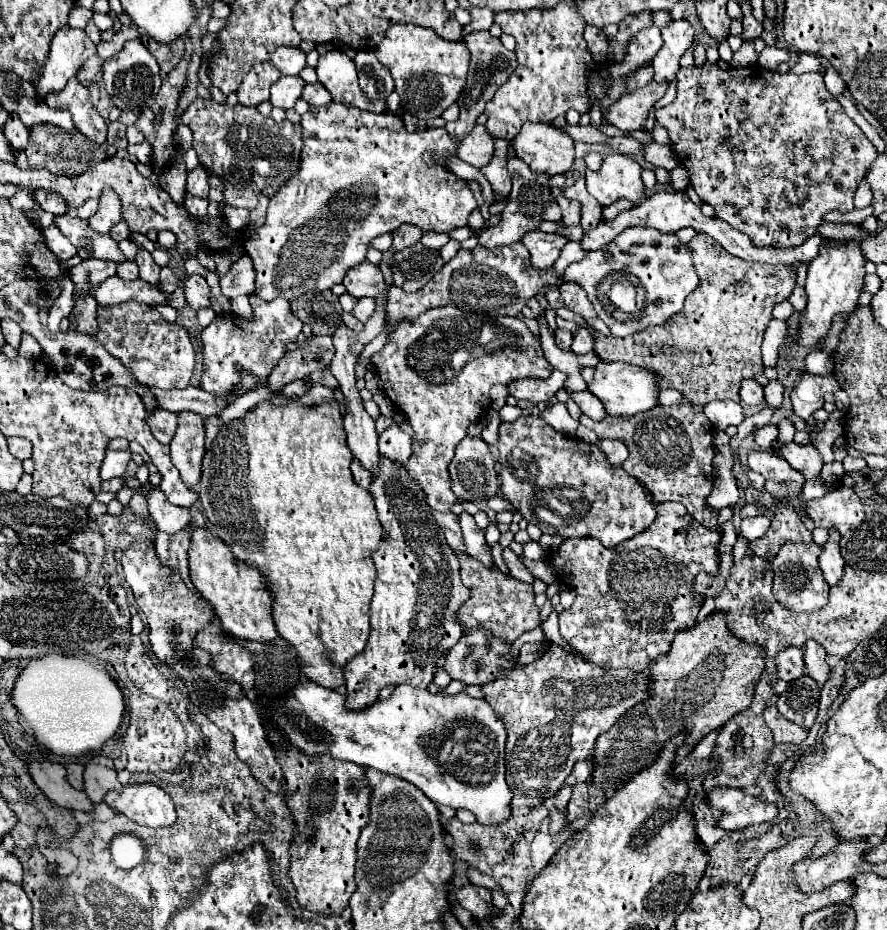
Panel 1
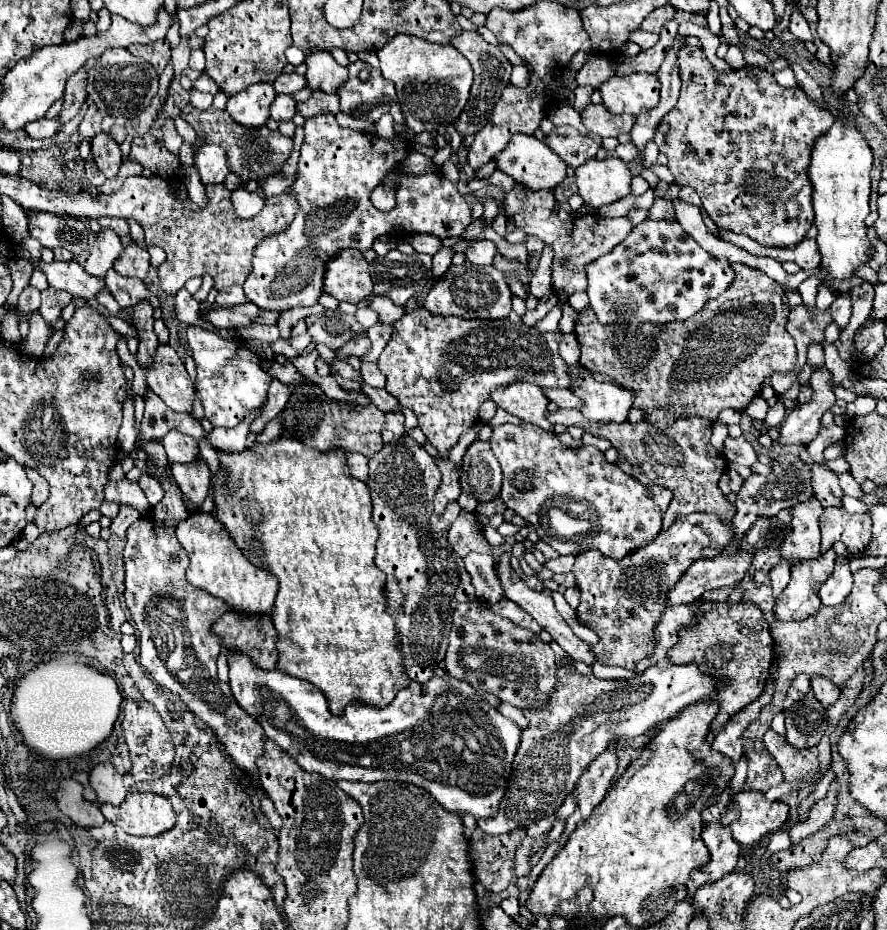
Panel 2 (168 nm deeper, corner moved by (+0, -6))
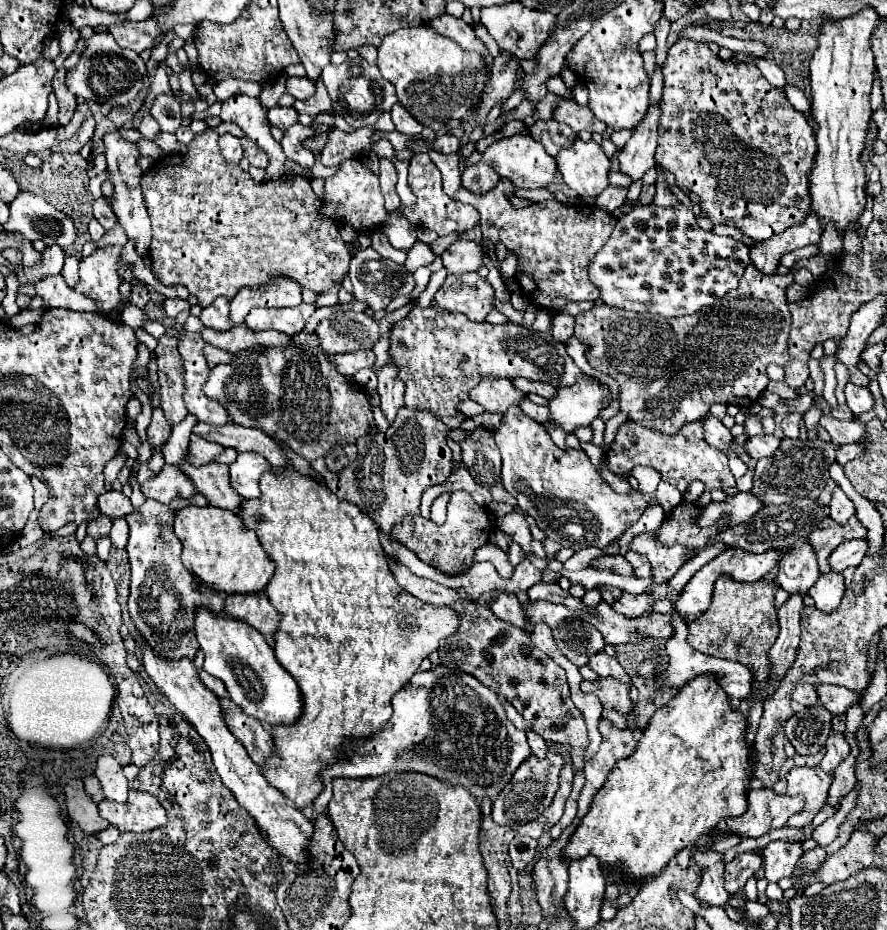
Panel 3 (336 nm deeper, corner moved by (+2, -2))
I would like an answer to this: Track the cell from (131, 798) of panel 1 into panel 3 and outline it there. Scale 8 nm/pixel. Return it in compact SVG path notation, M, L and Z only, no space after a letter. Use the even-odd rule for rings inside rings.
M129 790L125 804L111 800L99 802L99 814L119 830L129 832L147 832L167 824L167 814L159 800L153 794L139 790Z

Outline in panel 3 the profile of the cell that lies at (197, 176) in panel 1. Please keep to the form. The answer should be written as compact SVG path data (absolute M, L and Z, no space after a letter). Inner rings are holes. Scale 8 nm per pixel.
M225 134L219 138L219 150L221 150L225 162L237 164L243 158L243 148L239 144L239 138L235 138L231 134Z

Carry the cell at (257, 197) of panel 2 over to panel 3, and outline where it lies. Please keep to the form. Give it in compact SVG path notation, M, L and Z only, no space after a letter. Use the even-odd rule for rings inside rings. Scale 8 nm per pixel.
M233 96L223 102L221 110L221 120L223 122L233 122L241 130L245 130L245 136L259 144L263 152L269 156L267 164L267 174L265 180L275 180L285 174L285 154L281 144L271 136L269 132L269 120L267 120L267 108L261 104L259 98L251 96Z

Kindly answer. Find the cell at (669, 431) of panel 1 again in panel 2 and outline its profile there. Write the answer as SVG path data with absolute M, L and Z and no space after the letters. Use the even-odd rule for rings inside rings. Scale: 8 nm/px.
M561 410L547 414L551 424L563 426L579 426L585 432L591 432L599 438L607 438L619 452L617 466L629 474L631 478L639 480L645 486L665 486L673 490L673 500L667 510L667 518L673 520L675 516L687 516L693 512L713 512L721 520L731 522L735 514L735 506L729 504L719 490L719 478L727 470L727 462L723 454L711 446L711 420L707 418L679 418L671 428L659 430L649 426L647 422L621 422L621 424L601 424L585 420L577 410Z

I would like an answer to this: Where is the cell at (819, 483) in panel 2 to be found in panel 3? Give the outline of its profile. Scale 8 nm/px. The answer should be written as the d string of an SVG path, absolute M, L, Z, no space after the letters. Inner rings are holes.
M835 488L833 490L833 498L831 498L831 518L835 520L835 522L847 522L853 514L855 514L855 506L853 506L853 502L843 494L843 490L841 488Z

